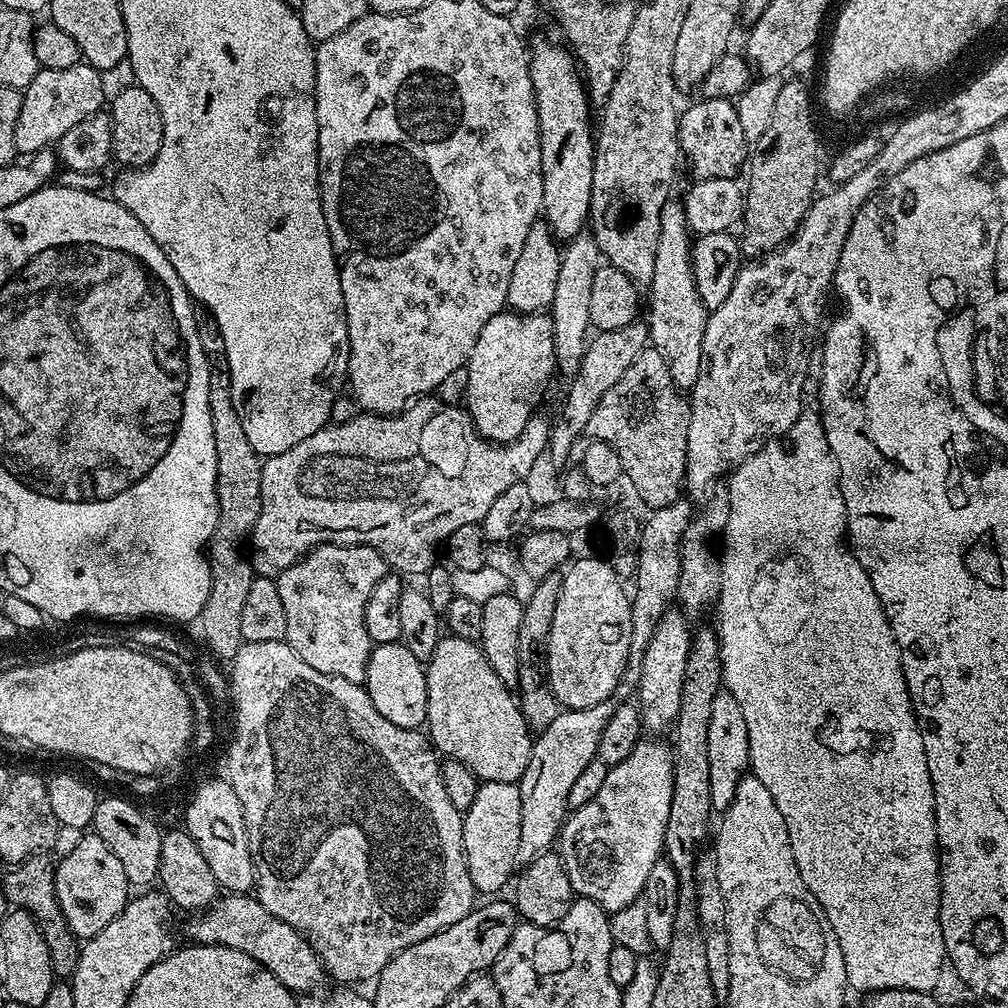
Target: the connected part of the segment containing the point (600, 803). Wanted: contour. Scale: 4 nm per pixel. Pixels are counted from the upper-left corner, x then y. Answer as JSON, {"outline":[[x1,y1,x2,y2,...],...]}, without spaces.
{"outline":[[641,738,634,746,634,750,630,750,630,754,626,754,626,758,622,758,622,762,611,765,606,774,606,778,602,781,601,788,598,789,598,794,594,794,594,798,590,798,590,802,586,802,586,806,575,809,575,811,565,819,563,827,559,831,558,855,560,860,564,863,566,874,570,878,570,886,572,887,573,893,575,893,577,897,598,902,598,906,602,906,604,911,609,914,620,912,624,907,629,907,641,899,644,887,646,886,646,878,650,875,650,869,654,866,654,862,658,862,662,858,666,822,670,818,670,802,674,798,674,766,672,765,671,743,664,741,663,744,660,740,663,739]]}

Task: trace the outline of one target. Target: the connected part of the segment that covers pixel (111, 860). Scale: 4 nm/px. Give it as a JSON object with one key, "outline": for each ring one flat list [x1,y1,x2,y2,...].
{"outline":[[85,834,74,851,59,857,55,870,58,906,62,906,70,930,81,941,89,940,98,930,110,926,128,905,130,885,126,870,122,870,122,862,114,858,114,850,95,834]]}

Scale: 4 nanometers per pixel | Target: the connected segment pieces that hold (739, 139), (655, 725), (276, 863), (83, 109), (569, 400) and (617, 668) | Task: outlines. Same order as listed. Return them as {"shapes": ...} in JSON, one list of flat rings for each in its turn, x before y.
{"shapes":[[[700,98,697,99,697,104,692,104,688,109,681,111,678,116,678,135,680,137,680,150,683,159,686,161,688,159,688,164,692,167,693,177,696,180,709,180,710,178,726,178,727,176,735,177,737,175,736,171,743,169,745,167,746,161,750,156,750,142,742,134,742,122,738,122,738,110,736,109,735,103,728,98,710,98,709,100]],[[680,610,665,612,654,626,654,634,642,663,641,681,638,682,634,695,640,709,640,723,647,731,648,728,652,731,649,733,667,733,676,723,678,706,682,702,682,678,686,678,686,658,692,645,692,633,688,617]],[[284,640,244,642,238,650,237,656,230,661,230,668,232,668,232,672,230,670,230,675,227,679,230,693,230,712,232,710,232,741,228,744,228,773,226,773,226,779,228,785,234,790,234,794,238,794,238,802,242,802,242,814,246,818,246,834,250,842,250,854,256,871,254,895,262,906,266,906,266,910,270,910,270,914,274,914,274,918,282,918,282,922,294,926,294,930,298,930,298,934,302,934,302,938,308,940,308,945,314,949,316,957,324,963,324,971,331,979,333,976,334,979,341,980,344,983,341,985,344,986,356,986,359,980,375,981,380,971,398,953,410,946,414,946,418,942,422,942,426,938,430,938,434,934,438,934,442,930,446,930,446,926,454,926,454,922,462,922,462,918,466,918,466,914,472,912,478,900,474,882,470,882,470,874,468,873,464,847,462,846,464,817,458,810,454,810,454,806,450,803,450,798,446,794,446,786,442,786,441,761,438,759,438,753,423,731,415,728,394,726,394,722,390,722,387,718,382,718,382,714,378,714,378,710,374,710,374,702,370,702,367,687,350,682,346,678,322,674,322,670,314,670,314,666,308,665,307,662,302,662,302,658,298,658,296,651]],[[81,62,74,66,70,66,70,70,46,70,45,68,41,68,40,71,37,72,36,77,29,82,28,87,23,89,24,97,22,98,22,111,18,114,18,126,14,130,14,142,16,143,17,153,24,154,24,152,28,152,27,154,35,154,41,152,43,148,52,148,53,146,59,145,62,134,66,134,66,130,78,126,78,122,82,122,86,118,93,116,94,113,101,111,106,104,106,96,104,100,103,79,105,80,105,77,102,75,100,69,93,68,92,65,87,62]],[[644,322,622,326,618,330,597,331,589,339,580,368,576,375,571,377,569,384,572,385,564,396,564,405,561,406,556,421,551,421,546,449,547,459,552,459,556,464,569,463,568,455,576,443,581,443,580,436,585,435,586,422,590,422,590,414,594,414,594,406,598,406,602,394,606,394,606,390,610,390,610,386,614,386,614,382,618,382,618,378,626,374,626,366,630,366,634,358,638,358,638,354,649,347,649,344,648,325]],[[584,556,575,560,567,565,563,573,562,590,558,594,558,606,554,609,554,622,550,622,548,639,548,681,556,701,565,709,592,707,610,699,622,678,630,653,632,600,628,592,624,593,619,574,611,568,613,565,607,559]]]}

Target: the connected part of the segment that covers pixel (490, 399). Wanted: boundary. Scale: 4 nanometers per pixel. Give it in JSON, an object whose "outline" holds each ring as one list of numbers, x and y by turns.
{"outline":[[505,310,494,314,474,350,468,355,468,404,466,411,472,417,472,425,483,439,493,444,509,444,516,440,526,422,530,422,548,383,552,372,557,371,554,354,554,326,551,315,525,314]]}

